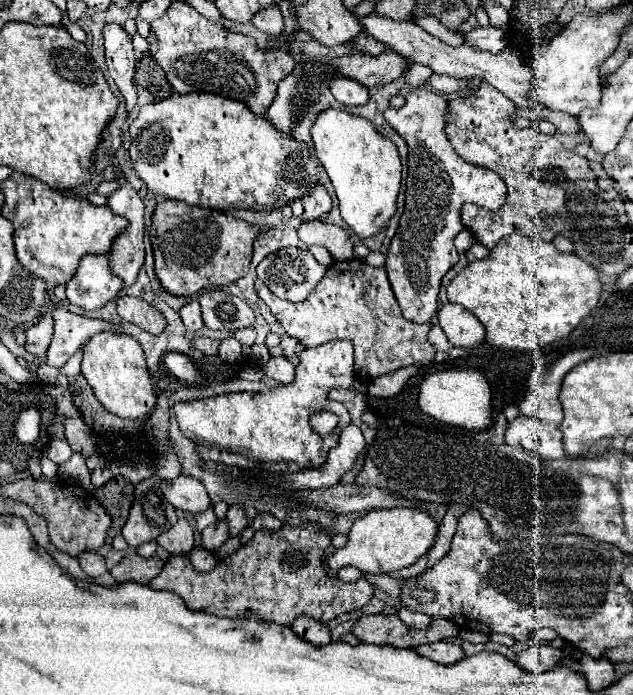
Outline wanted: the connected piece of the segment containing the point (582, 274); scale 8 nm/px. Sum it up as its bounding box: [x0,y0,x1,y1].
[448,233,602,351]

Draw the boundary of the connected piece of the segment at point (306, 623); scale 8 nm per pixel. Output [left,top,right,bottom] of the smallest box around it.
[290,615,332,645]

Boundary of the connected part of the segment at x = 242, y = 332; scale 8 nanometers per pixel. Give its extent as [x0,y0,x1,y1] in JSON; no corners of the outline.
[232,329,256,345]

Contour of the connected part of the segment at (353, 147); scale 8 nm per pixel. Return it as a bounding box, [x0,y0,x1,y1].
[310,109,400,239]

